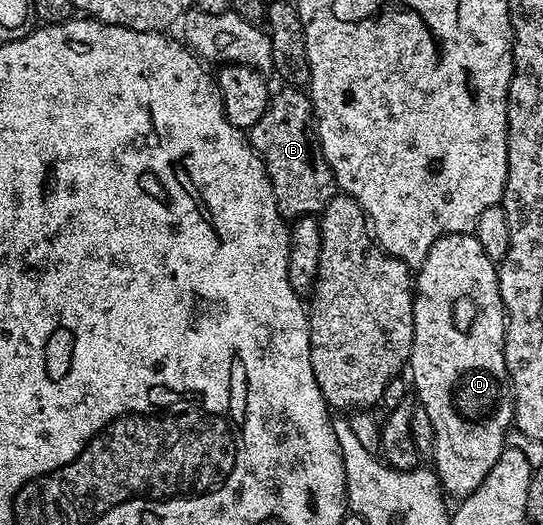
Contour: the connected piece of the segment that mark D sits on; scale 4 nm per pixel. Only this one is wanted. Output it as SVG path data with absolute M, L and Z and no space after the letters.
M473 233L440 236L440 240L436 240L436 244L432 244L432 248L428 248L428 256L424 256L424 264L417 267L416 270L414 343L410 349L408 378L412 383L412 390L416 395L417 401L426 409L429 418L432 420L432 428L436 428L436 448L432 455L432 461L435 462L433 465L436 467L438 481L441 482L443 491L445 491L447 495L455 494L455 499L458 500L466 498L476 488L480 488L484 476L488 476L488 472L492 472L492 464L496 464L496 460L500 460L503 450L505 450L508 445L506 433L512 430L514 396L510 385L510 377L508 376L508 368L504 360L505 339L506 309L502 306L502 297L500 296L500 288L498 287L498 266L484 252L484 248L480 248L480 240L476 240Z

